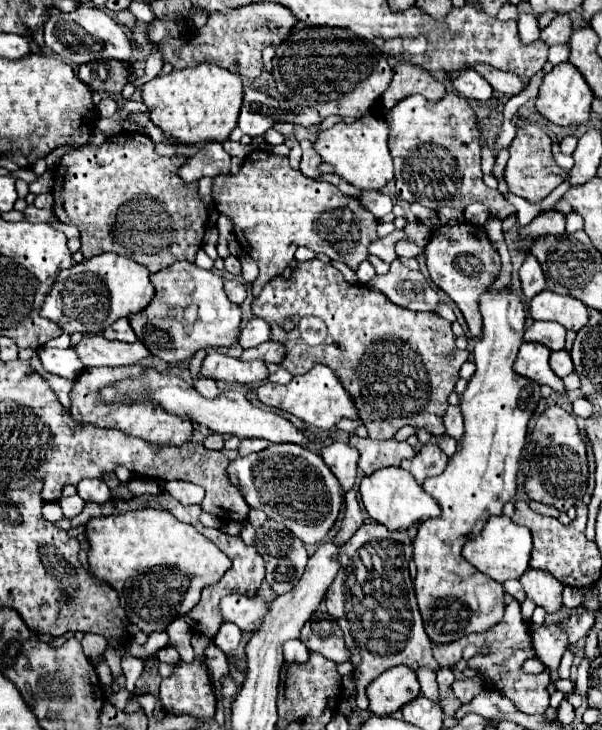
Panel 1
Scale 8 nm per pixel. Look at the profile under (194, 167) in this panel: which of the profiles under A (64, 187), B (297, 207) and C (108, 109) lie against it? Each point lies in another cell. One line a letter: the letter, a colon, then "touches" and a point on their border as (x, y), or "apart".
A: touches (180, 175)
B: touches (221, 173)
C: apart

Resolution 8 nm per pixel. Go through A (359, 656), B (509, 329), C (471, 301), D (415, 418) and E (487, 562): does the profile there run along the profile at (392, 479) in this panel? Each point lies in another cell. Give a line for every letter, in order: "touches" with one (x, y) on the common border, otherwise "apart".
A: touches (388, 528)
B: touches (435, 500)
C: apart
D: apart
E: apart

